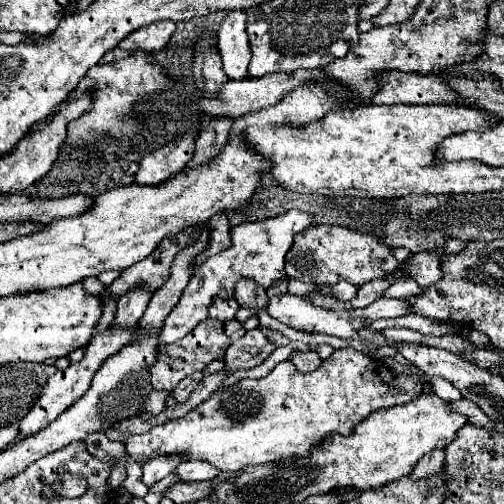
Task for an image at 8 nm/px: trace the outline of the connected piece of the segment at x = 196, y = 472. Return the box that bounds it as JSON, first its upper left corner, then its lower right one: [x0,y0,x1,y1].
[176,461,218,481]

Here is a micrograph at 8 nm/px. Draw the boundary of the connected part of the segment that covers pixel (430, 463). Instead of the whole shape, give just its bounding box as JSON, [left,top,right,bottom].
[410,449,444,477]

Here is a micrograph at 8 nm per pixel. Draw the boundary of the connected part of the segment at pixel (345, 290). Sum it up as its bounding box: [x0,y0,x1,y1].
[332,281,358,301]

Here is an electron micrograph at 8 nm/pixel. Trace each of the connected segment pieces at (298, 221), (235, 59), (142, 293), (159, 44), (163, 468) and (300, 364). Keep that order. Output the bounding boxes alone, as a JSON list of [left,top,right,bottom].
[[158,211,312,343],[218,11,250,79],[114,289,154,327],[120,21,176,53],[142,457,184,487],[292,349,322,373]]

